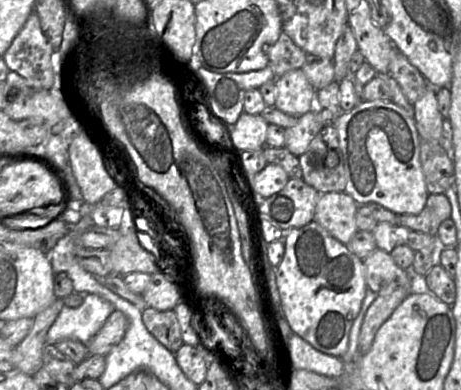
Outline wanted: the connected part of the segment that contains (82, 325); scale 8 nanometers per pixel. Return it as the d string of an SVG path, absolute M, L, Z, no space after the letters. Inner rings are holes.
M84 294L83 302L79 307L70 308L64 306L62 308L46 334L46 344L55 345L67 339L78 340L83 344L88 344L114 310L113 305L100 296L96 294Z

